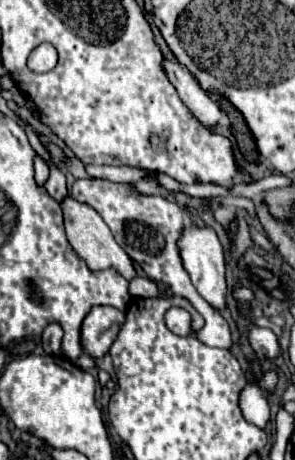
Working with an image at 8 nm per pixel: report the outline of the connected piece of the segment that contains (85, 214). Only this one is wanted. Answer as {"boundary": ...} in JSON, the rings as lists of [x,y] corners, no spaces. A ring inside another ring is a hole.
{"boundary":[[[67,196],[61,200],[61,208],[63,208],[63,220],[65,220],[65,232],[67,232],[67,240],[73,246],[73,250],[87,262],[87,266],[91,270],[105,270],[105,268],[115,268],[119,274],[123,274],[127,280],[135,278],[135,268],[131,258],[123,252],[123,248],[115,242],[109,226],[101,220],[101,216],[83,202],[77,202],[75,198]]]}

